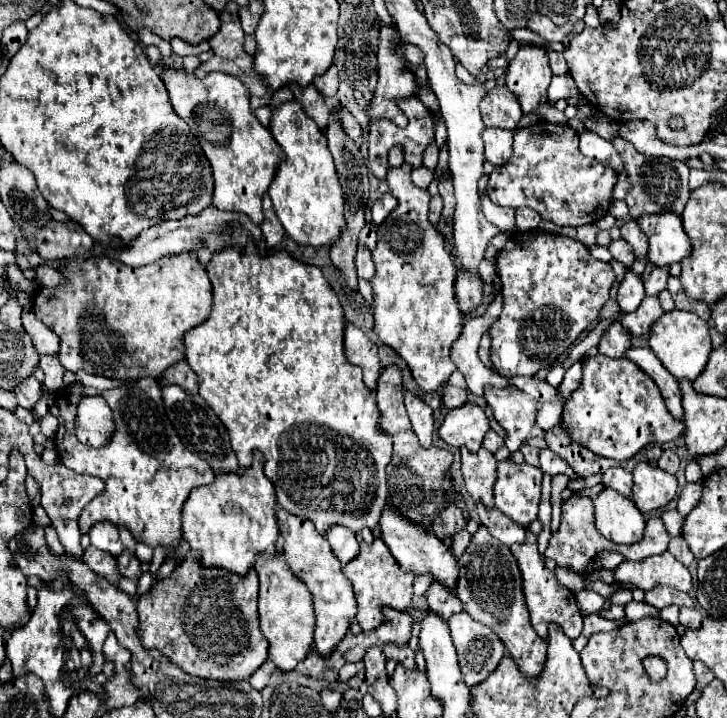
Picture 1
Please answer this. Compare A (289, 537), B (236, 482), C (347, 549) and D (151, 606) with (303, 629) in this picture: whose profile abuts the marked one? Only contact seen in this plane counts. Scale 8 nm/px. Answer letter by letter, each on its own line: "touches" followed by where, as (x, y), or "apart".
A: touches (308, 591)
B: touches (263, 556)
C: apart
D: touches (257, 611)

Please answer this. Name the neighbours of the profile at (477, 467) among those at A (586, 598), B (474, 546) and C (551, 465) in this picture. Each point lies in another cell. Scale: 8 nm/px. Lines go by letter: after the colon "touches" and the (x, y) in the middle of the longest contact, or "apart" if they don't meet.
A: apart
B: apart
C: apart

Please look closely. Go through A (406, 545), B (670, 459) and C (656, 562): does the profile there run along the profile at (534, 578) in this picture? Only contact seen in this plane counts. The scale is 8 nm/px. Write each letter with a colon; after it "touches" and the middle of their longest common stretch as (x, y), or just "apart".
A: apart
B: apart
C: apart

